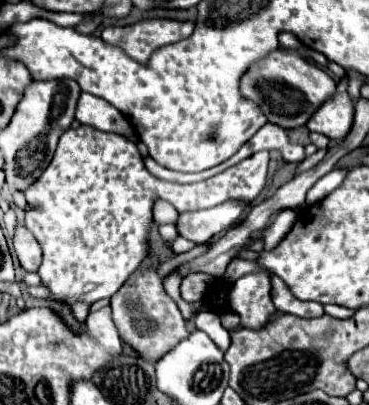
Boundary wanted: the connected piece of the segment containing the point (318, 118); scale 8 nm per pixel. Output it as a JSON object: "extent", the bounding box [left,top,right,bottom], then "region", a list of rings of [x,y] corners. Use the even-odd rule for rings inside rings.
{"extent":[307,78,353,142],"region":[[[348,78],[339,80],[337,94],[331,100],[327,100],[307,122],[307,128],[311,132],[319,132],[331,140],[343,142],[343,138],[351,132],[353,126],[353,102],[345,94],[347,88]]]}

